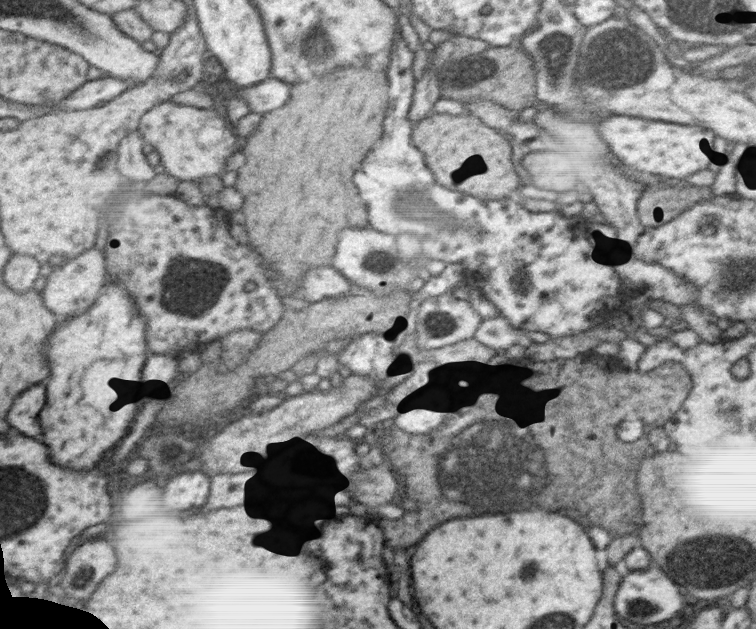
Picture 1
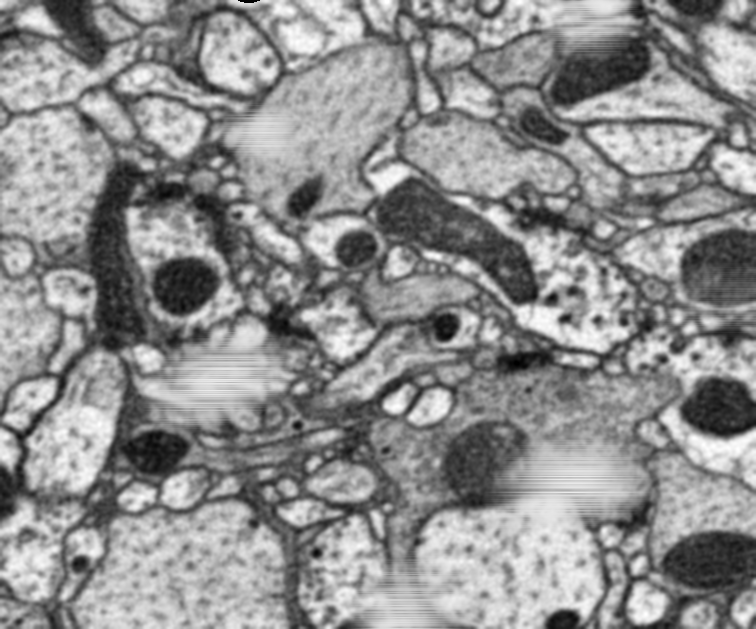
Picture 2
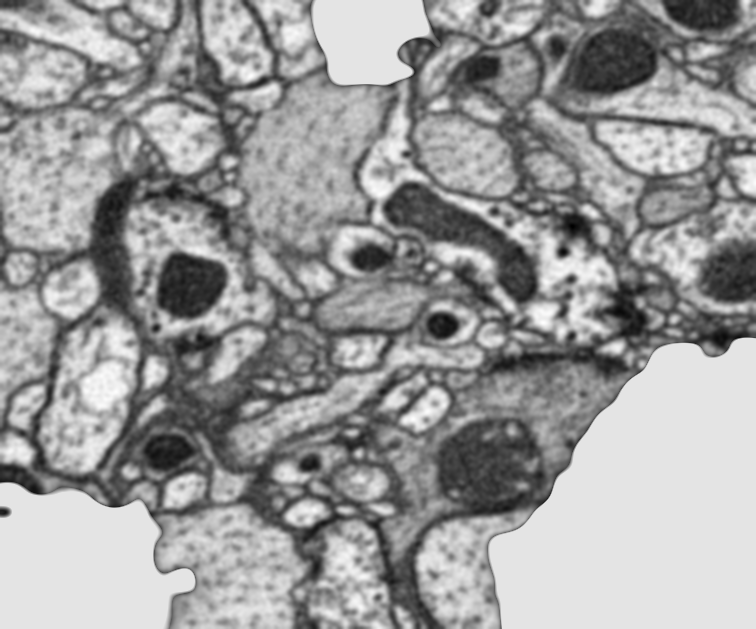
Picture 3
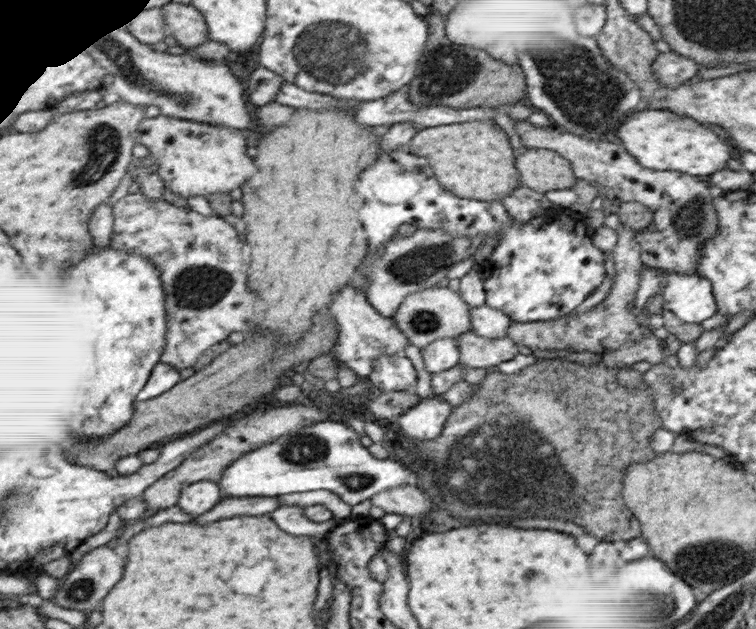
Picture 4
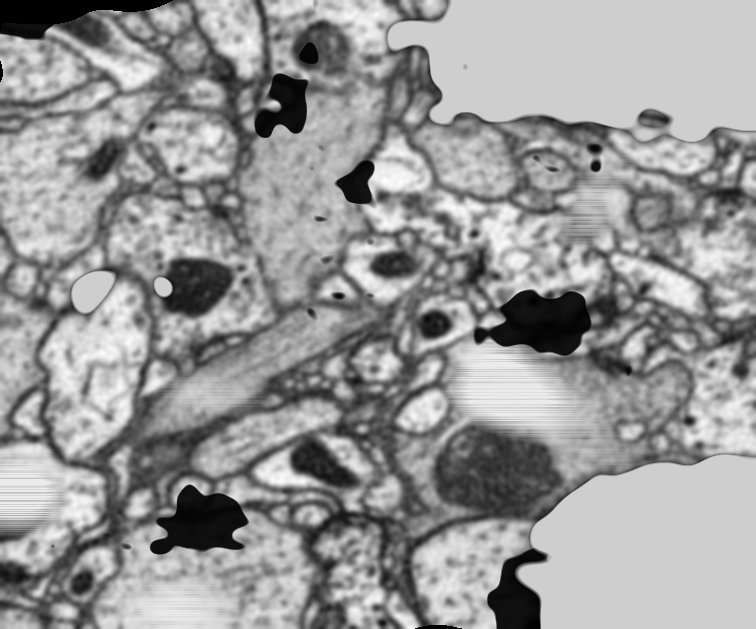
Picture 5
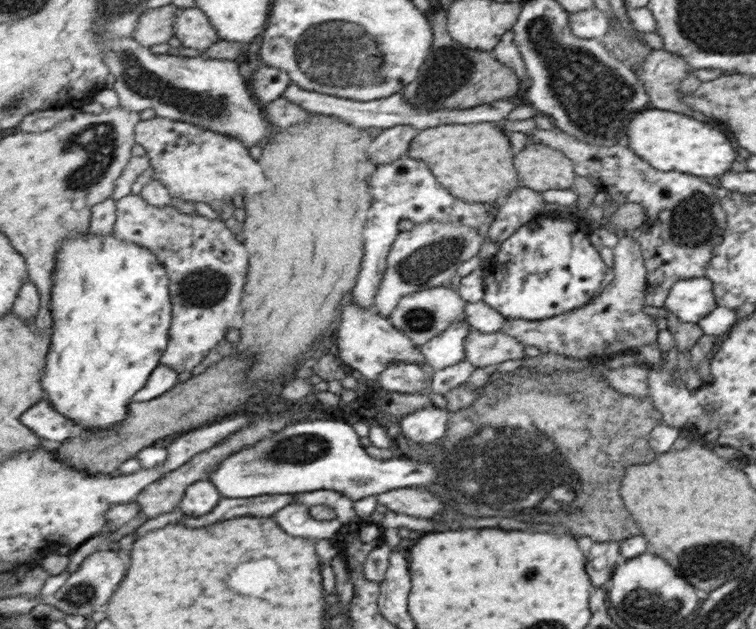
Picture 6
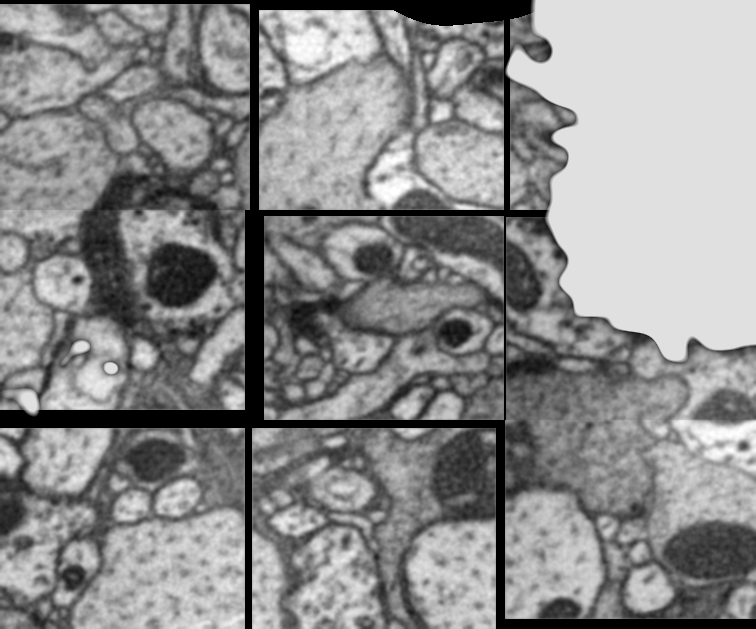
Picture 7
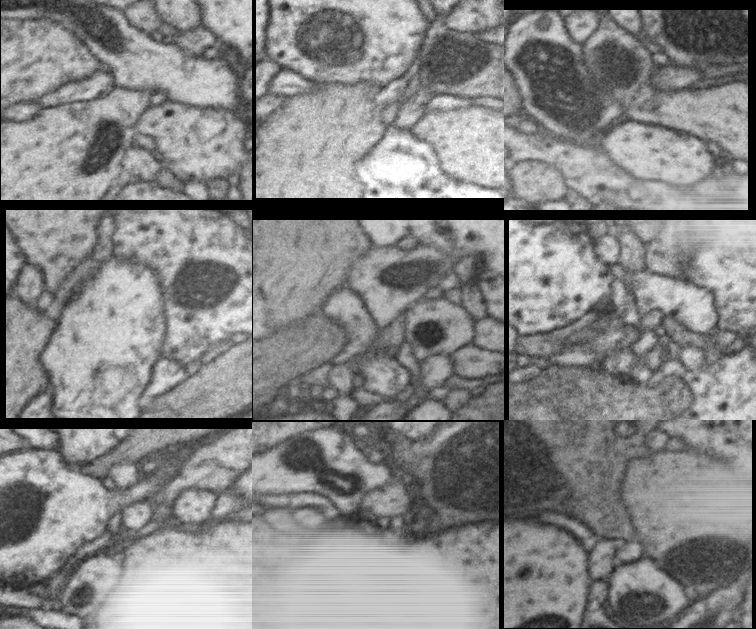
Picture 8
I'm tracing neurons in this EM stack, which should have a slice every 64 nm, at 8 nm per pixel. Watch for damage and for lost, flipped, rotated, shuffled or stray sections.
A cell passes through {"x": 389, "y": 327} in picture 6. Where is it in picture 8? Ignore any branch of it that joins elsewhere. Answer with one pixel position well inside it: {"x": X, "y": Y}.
{"x": 344, "y": 305}

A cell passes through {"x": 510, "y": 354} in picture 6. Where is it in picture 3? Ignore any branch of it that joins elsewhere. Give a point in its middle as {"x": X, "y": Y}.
{"x": 249, "y": 444}

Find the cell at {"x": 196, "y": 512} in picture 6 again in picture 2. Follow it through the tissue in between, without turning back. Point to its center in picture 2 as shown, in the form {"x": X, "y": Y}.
{"x": 184, "y": 492}

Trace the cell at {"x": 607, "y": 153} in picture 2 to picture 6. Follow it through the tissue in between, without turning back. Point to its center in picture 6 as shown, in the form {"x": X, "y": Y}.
{"x": 671, "y": 142}

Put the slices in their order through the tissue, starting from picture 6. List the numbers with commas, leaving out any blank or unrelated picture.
6, 4, 8, 5, 1, 3, 7, 2

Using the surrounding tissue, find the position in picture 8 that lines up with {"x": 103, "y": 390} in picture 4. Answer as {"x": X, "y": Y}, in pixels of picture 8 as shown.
{"x": 108, "y": 388}

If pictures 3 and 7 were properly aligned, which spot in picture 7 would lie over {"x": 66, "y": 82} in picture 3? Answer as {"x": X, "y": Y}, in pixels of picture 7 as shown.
{"x": 64, "y": 85}

